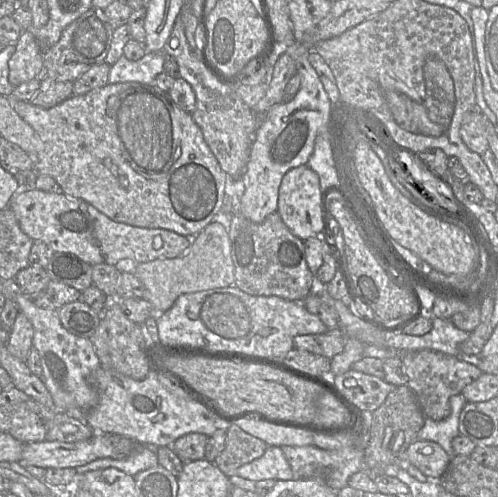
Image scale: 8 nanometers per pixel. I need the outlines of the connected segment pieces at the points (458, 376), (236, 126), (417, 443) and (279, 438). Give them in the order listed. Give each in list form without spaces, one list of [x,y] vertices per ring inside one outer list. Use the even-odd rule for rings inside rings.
[[[422,349],[409,351],[401,358],[407,386],[415,394],[425,417],[440,421],[451,412],[450,398],[461,393],[465,386],[480,377],[482,371],[476,366],[475,358],[450,356],[437,351]]]
[[[180,15],[161,52],[174,57],[178,65],[178,77],[183,78],[193,88],[196,95],[196,106],[191,116],[201,129],[204,140],[221,169],[227,174],[228,179],[239,179],[249,161],[255,131],[259,125],[258,117],[234,91],[234,86],[218,81],[191,50]]]
[[[415,440],[405,451],[404,461],[415,466],[427,477],[440,478],[448,466],[450,457],[436,442]]]
[[[241,418],[226,424],[237,424],[246,433],[263,440],[268,446],[313,445],[314,434],[308,430]]]

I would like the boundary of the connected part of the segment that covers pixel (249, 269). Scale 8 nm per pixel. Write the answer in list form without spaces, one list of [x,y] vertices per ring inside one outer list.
[[[236,207],[227,229],[234,264],[234,285],[237,288],[254,296],[278,296],[286,300],[303,300],[314,288],[315,278],[306,262],[305,240],[296,237],[288,229],[278,212],[268,215],[261,223],[254,223],[238,212]]]

